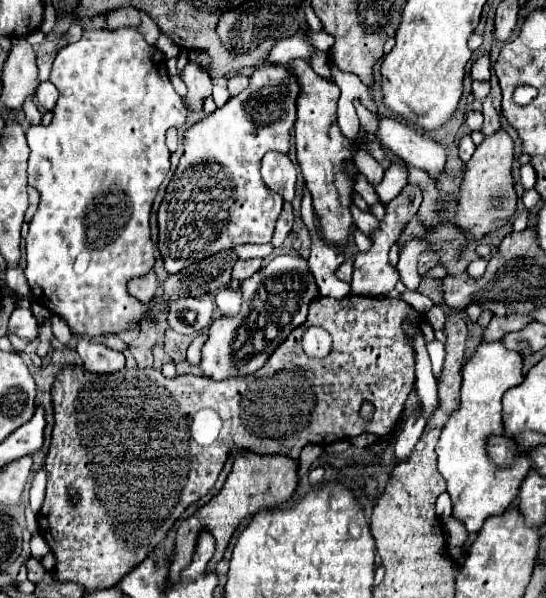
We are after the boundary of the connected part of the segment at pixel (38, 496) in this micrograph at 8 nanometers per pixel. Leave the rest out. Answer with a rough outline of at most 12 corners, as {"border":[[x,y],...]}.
{"border":[[40,469],[30,487],[30,507],[38,513],[44,503],[46,471]]}

